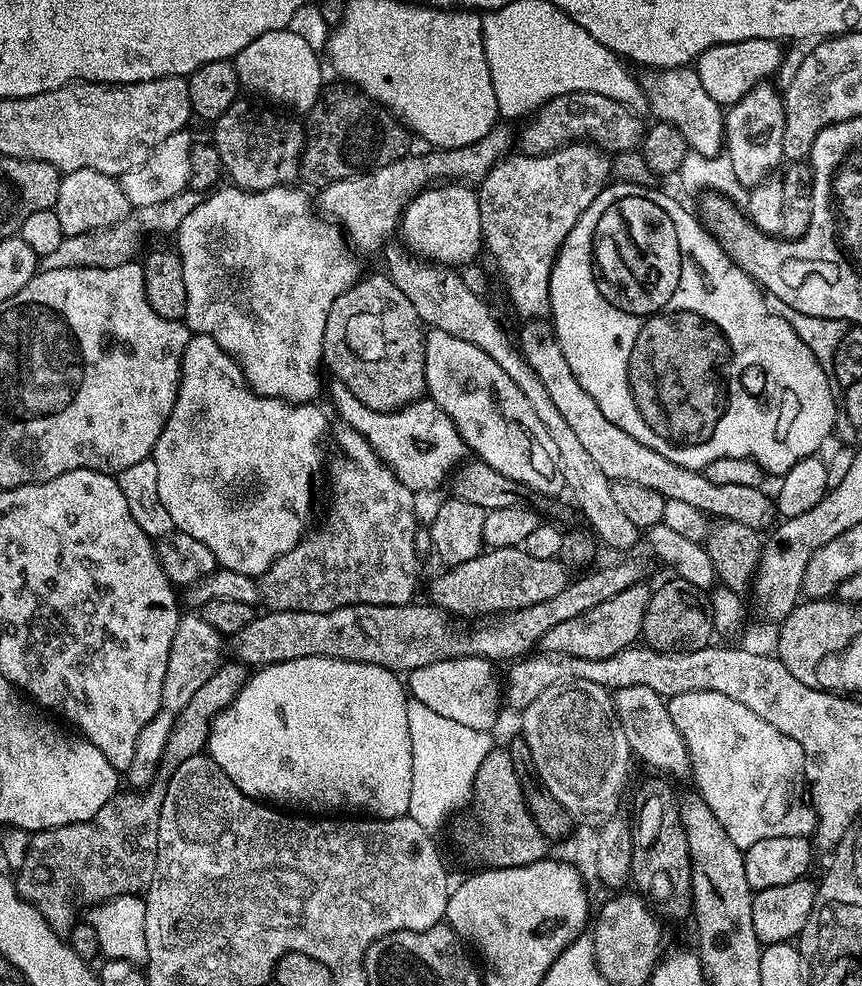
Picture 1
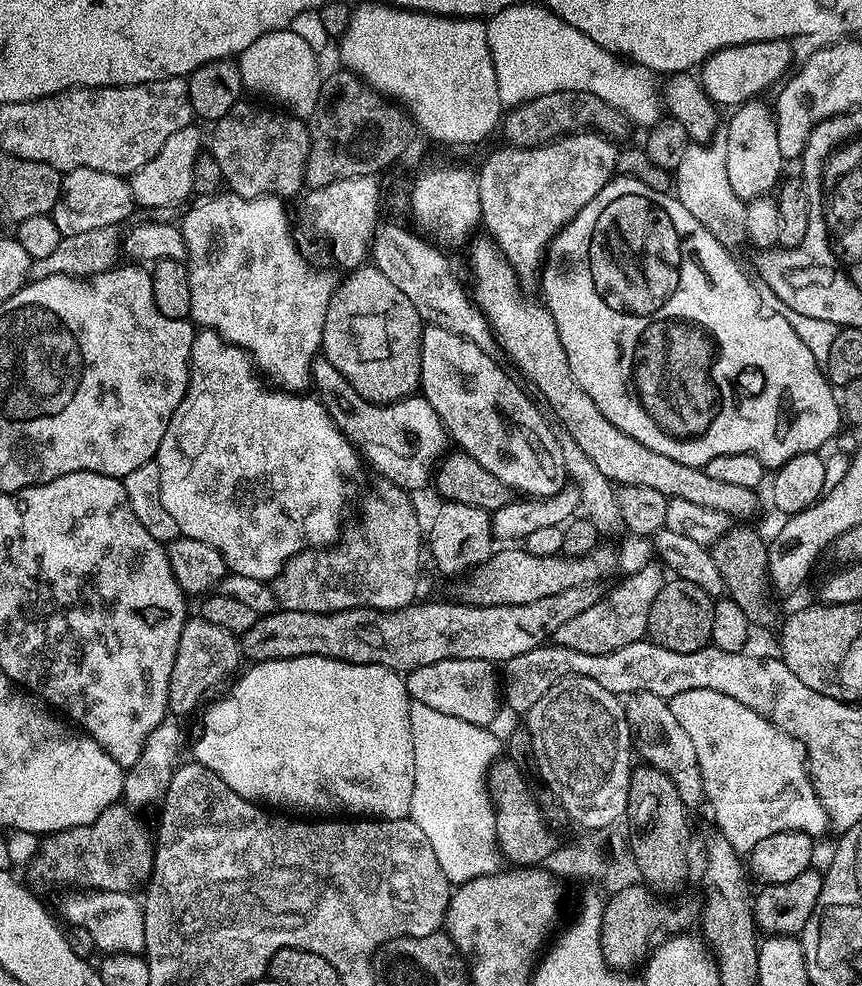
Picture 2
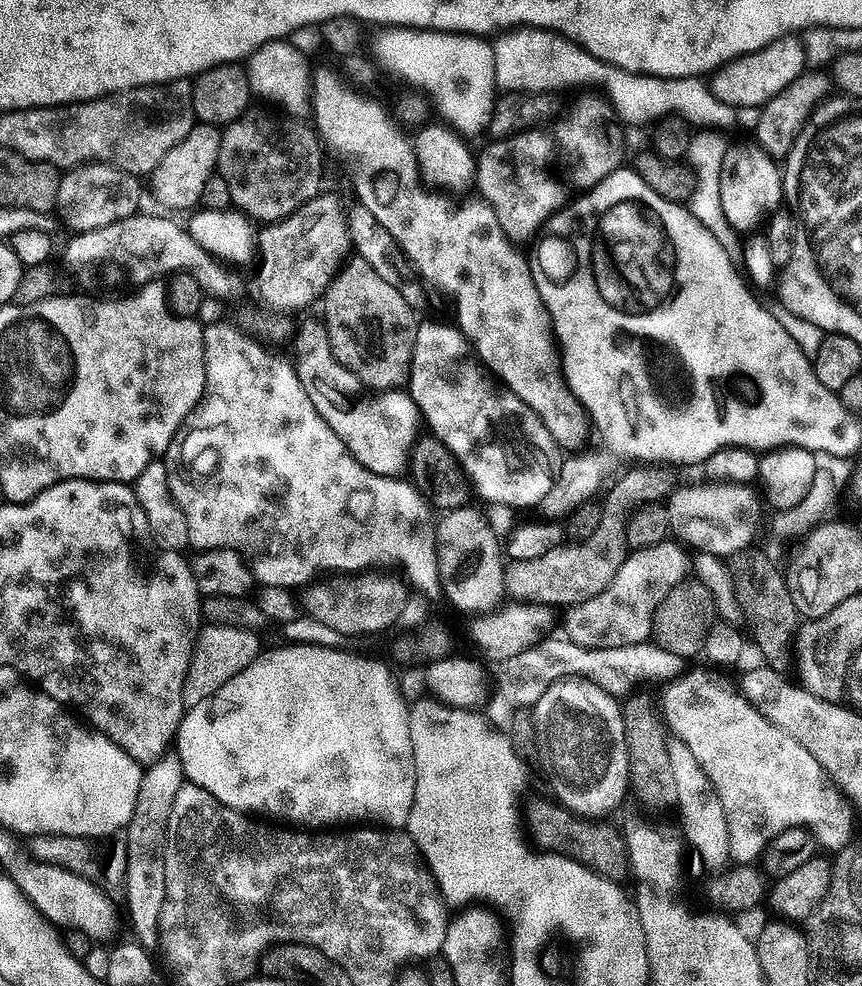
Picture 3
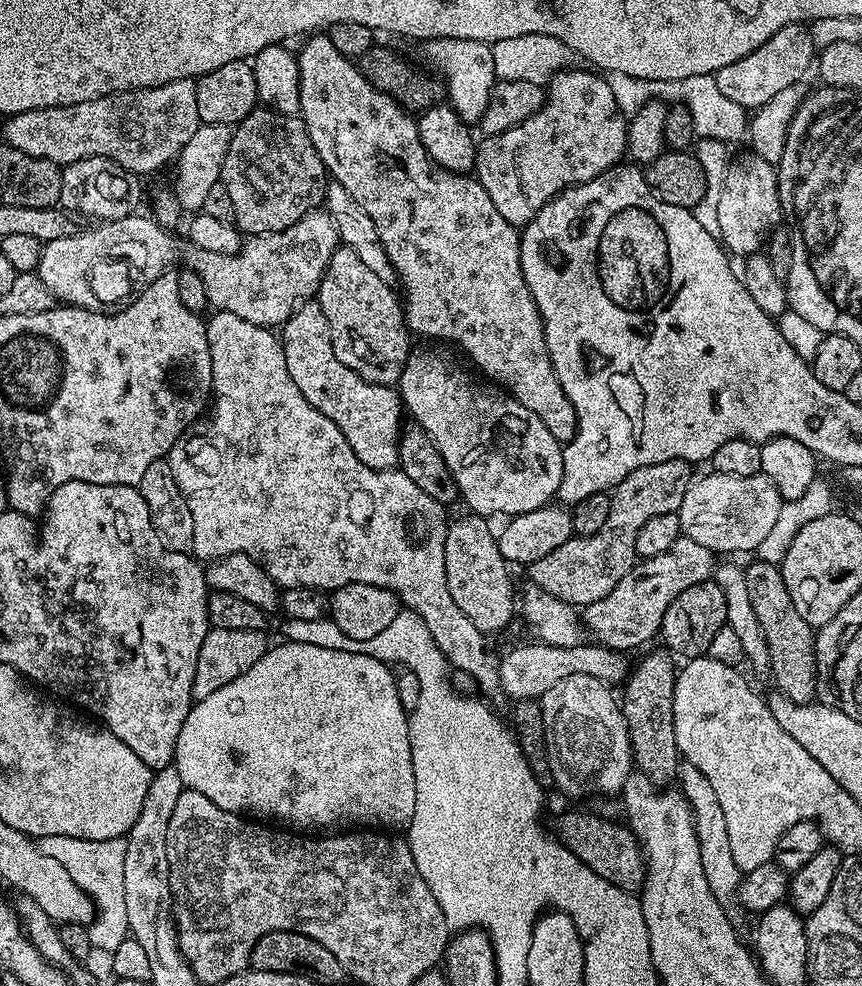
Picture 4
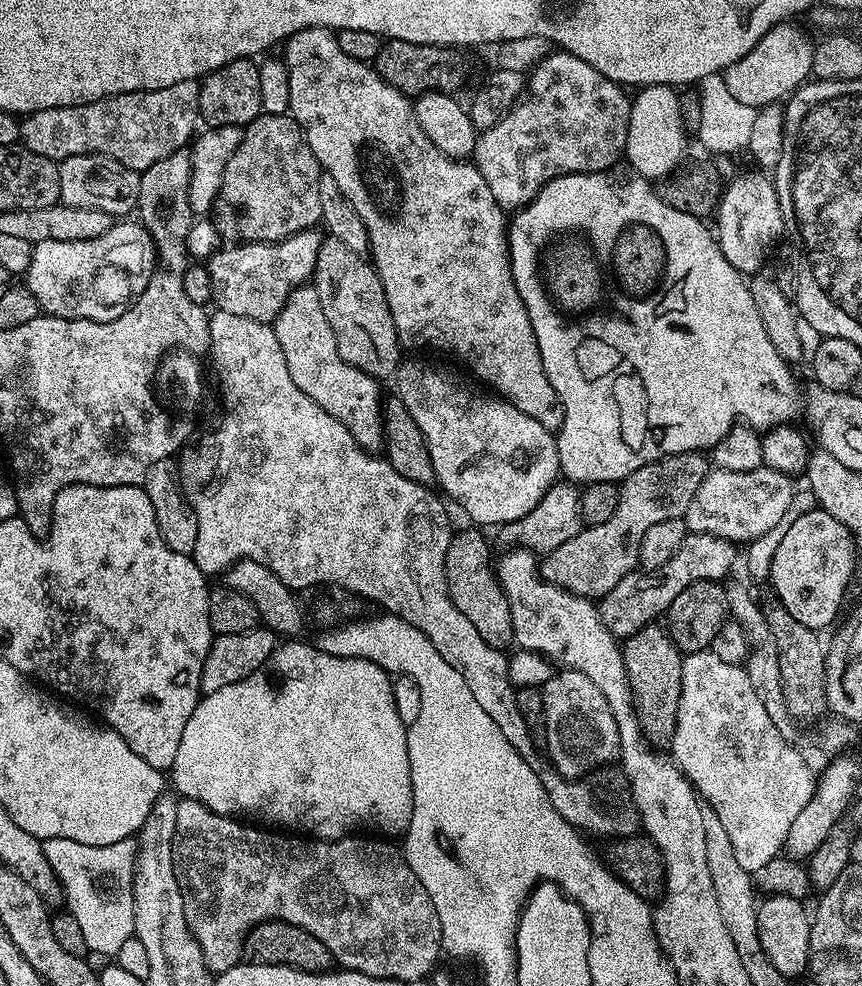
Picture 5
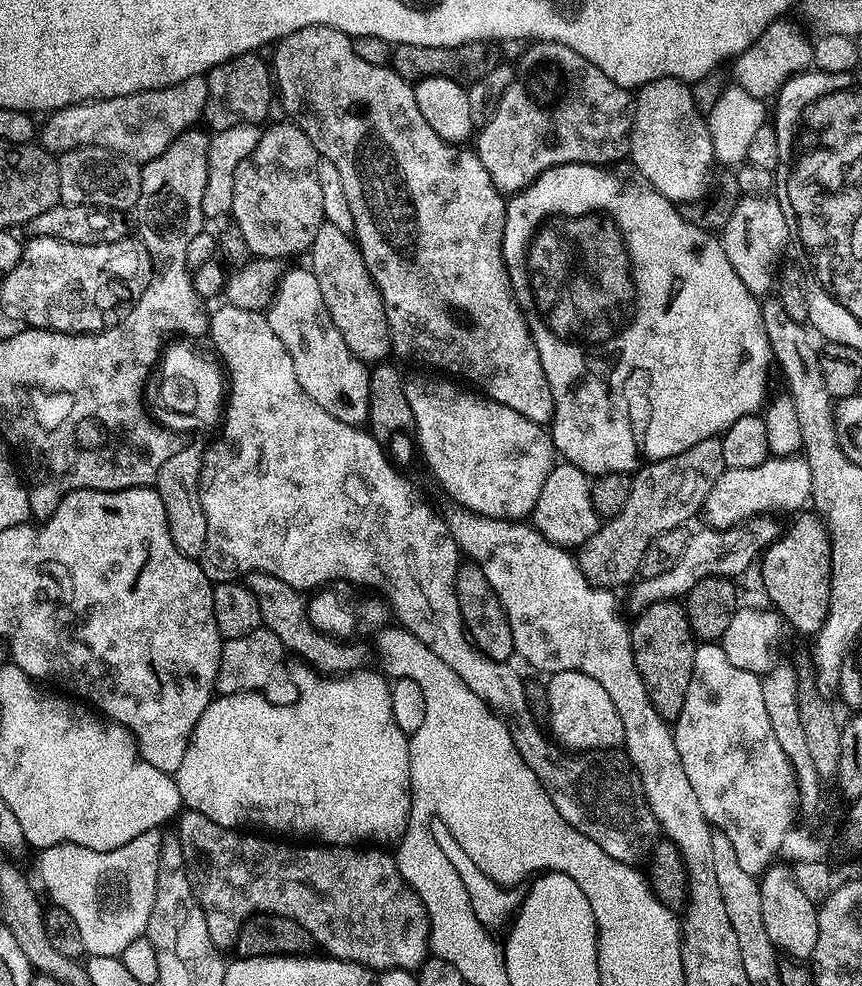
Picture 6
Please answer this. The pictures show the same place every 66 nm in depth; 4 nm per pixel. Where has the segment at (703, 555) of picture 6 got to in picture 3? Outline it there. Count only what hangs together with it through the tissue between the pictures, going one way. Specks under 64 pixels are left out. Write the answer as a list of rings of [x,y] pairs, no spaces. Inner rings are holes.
[[[672,538],[629,551],[622,566],[618,566],[612,584],[602,590],[602,594],[594,594],[594,598],[573,604],[565,611],[568,613],[562,616],[563,635],[587,648],[617,648],[645,643],[652,634],[656,607],[670,590],[674,590],[674,586],[685,583],[689,575],[690,558],[683,551],[685,549]]]

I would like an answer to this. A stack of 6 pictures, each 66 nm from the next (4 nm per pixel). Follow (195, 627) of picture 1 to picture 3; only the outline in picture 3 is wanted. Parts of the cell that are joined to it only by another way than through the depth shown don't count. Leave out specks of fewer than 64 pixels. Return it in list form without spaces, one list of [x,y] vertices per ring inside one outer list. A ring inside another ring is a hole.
[[[204,624],[196,633],[190,664],[184,674],[181,694],[185,709],[193,708],[198,702],[210,698],[219,688],[226,686],[226,682],[230,682],[234,674],[246,670],[246,666],[250,666],[250,662],[254,662],[254,658],[262,651],[260,638],[250,630],[234,630],[230,626]]]

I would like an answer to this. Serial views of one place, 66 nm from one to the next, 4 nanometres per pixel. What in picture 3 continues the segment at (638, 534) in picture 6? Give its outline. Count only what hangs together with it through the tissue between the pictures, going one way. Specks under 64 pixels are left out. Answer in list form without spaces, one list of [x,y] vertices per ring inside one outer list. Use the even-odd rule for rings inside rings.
[[[638,466],[625,476],[620,476],[612,484],[608,497],[602,500],[600,525],[590,538],[583,542],[565,542],[559,544],[539,558],[511,561],[504,569],[504,591],[513,601],[525,604],[547,604],[571,606],[581,604],[594,594],[602,594],[611,584],[618,566],[629,554],[626,524],[630,513],[643,502],[656,502],[667,498],[674,491],[674,483],[667,476],[667,471],[656,466]]]

